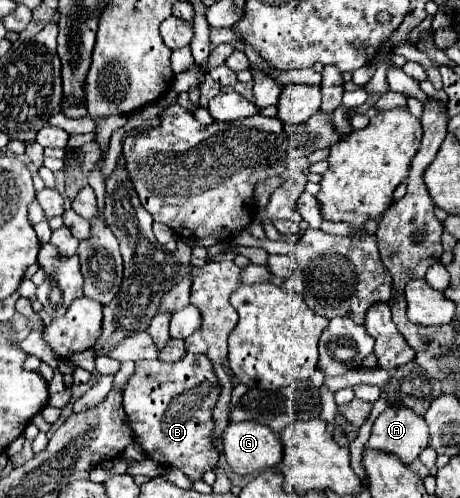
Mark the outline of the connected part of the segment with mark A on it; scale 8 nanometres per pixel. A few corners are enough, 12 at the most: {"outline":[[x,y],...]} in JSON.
{"outline":[[406,406],[374,420],[366,448],[410,464],[428,446],[428,426]]}

